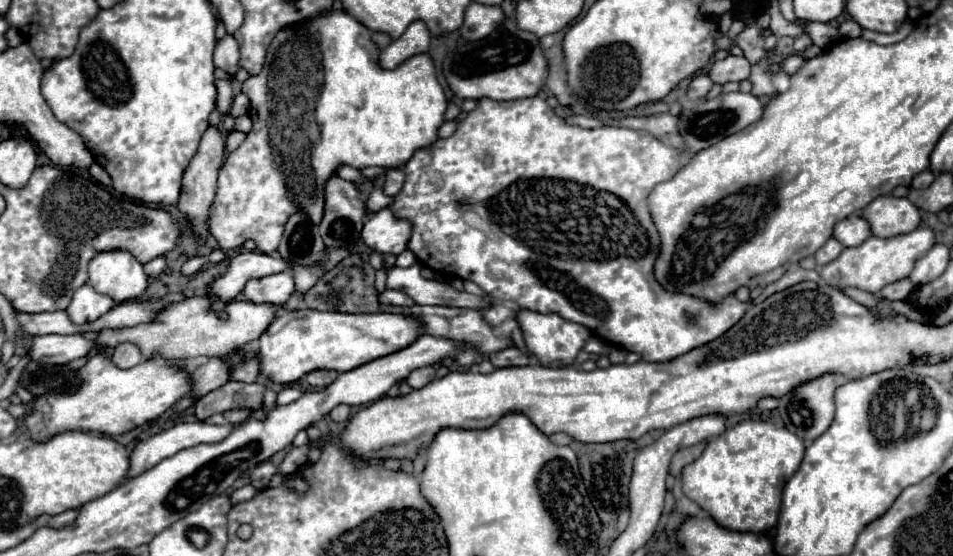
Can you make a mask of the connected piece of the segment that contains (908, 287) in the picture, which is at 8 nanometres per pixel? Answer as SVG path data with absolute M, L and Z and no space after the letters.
M901 279L901 281L895 281L895 283L887 285L885 289L881 289L879 295L881 295L883 299L895 301L895 299L907 299L911 291L913 291L913 283L911 283L909 279Z

